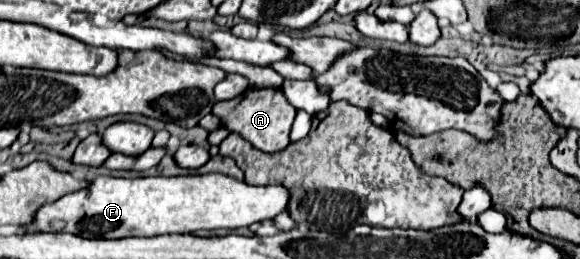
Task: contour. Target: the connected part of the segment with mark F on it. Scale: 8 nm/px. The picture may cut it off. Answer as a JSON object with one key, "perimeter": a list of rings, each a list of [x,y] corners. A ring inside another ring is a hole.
{"perimeter":[[[222,173],[208,175],[188,175],[188,177],[138,177],[138,179],[118,179],[118,177],[94,177],[90,185],[60,197],[56,203],[48,203],[36,211],[30,225],[24,229],[30,233],[72,233],[86,239],[120,239],[120,237],[154,237],[166,233],[194,233],[200,229],[238,229],[248,227],[256,221],[274,219],[278,213],[286,211],[288,191],[282,185],[248,185],[236,181]]]}

